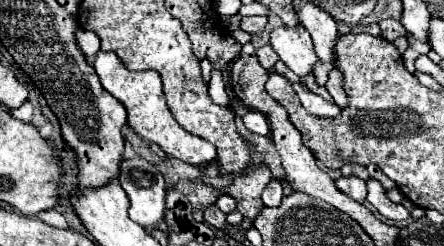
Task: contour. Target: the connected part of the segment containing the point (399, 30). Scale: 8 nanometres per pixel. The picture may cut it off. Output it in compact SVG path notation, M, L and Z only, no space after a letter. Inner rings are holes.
M381 20L381 22L379 22L379 28L381 28L383 38L389 40L389 42L393 42L393 40L397 40L399 36L405 36L405 34L407 34L407 30L403 28L403 24L401 24L399 20Z

